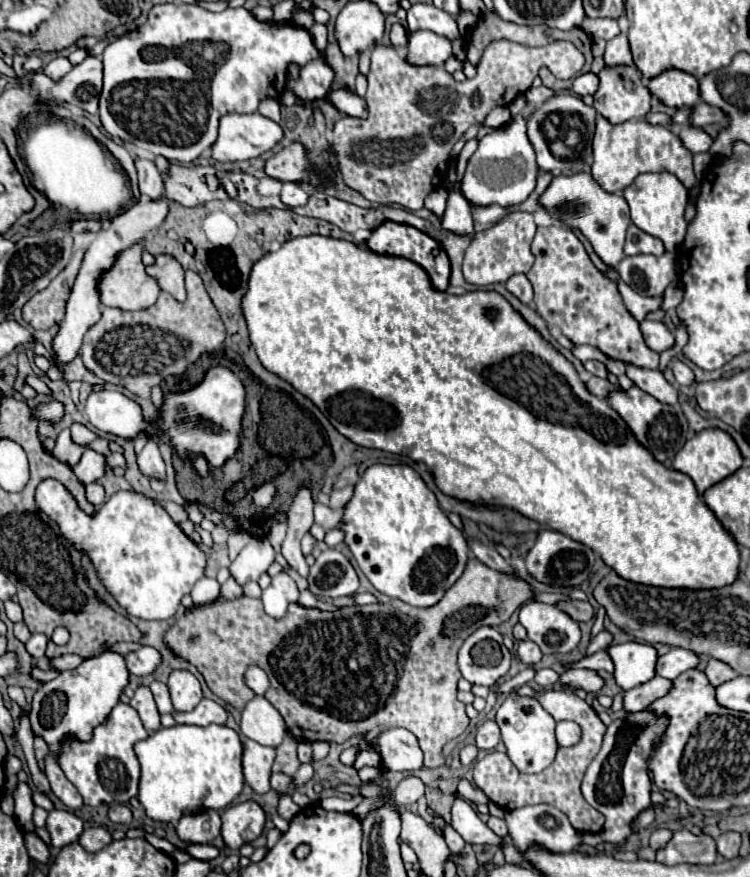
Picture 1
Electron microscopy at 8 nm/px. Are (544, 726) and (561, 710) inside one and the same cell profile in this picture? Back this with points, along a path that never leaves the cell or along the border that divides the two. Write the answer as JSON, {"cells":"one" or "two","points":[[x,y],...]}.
{"cells":"two","points":[[533,697],[540,702],[546,712],[550,713],[550,716],[554,717],[557,723]]}

